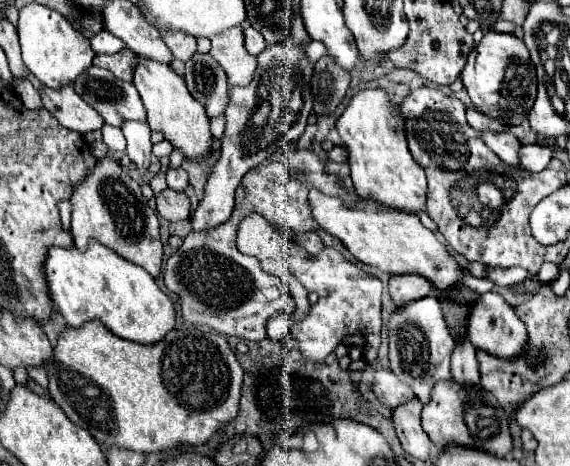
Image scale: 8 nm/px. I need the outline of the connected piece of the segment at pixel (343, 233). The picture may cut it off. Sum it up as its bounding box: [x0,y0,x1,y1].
[308,194,460,294]

